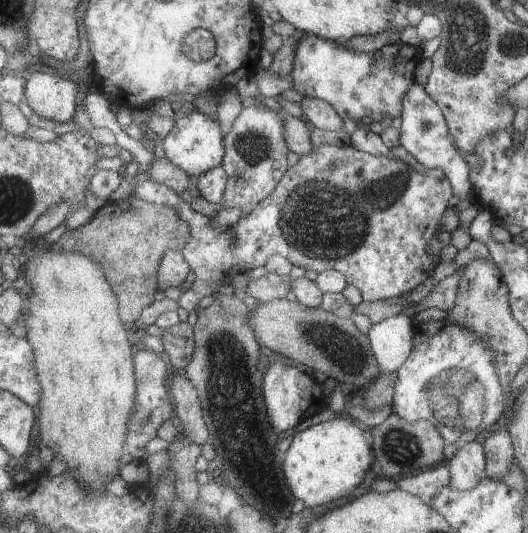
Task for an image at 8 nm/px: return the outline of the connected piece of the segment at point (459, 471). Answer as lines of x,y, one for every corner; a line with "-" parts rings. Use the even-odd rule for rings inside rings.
478,442
464,444
458,454
446,462
446,466
452,472
452,488
458,488
462,492
474,490
482,482
482,476
488,472
486,446

